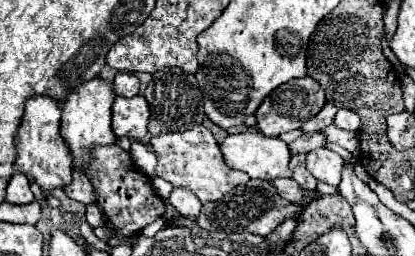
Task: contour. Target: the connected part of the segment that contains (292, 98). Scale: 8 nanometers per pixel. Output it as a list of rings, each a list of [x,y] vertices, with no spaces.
[[[303,76],[303,78],[297,78],[297,80],[289,80],[287,84],[281,84],[279,88],[275,88],[263,100],[263,104],[255,110],[257,128],[259,128],[261,134],[279,136],[283,132],[301,128],[301,124],[305,120],[313,118],[323,106],[325,106],[325,92],[323,92],[323,88],[321,88],[321,84],[317,80],[313,80],[309,76]]]

